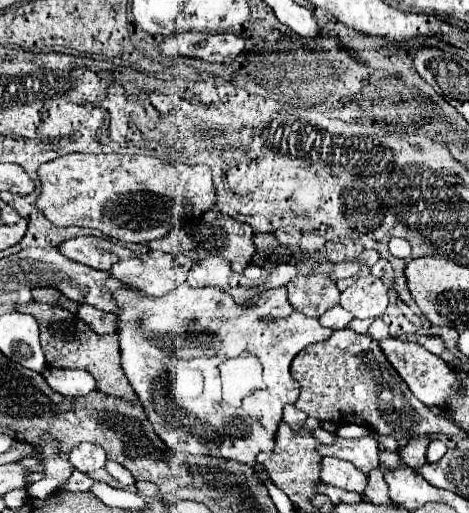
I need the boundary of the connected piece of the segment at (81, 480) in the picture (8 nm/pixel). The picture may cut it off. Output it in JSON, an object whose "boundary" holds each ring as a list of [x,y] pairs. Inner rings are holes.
{"boundary":[[[74,471],[72,477],[62,485],[62,489],[68,489],[68,491],[90,491],[90,487],[94,483],[98,483],[100,479],[96,477],[90,477],[88,473],[82,473],[82,471]]]}

